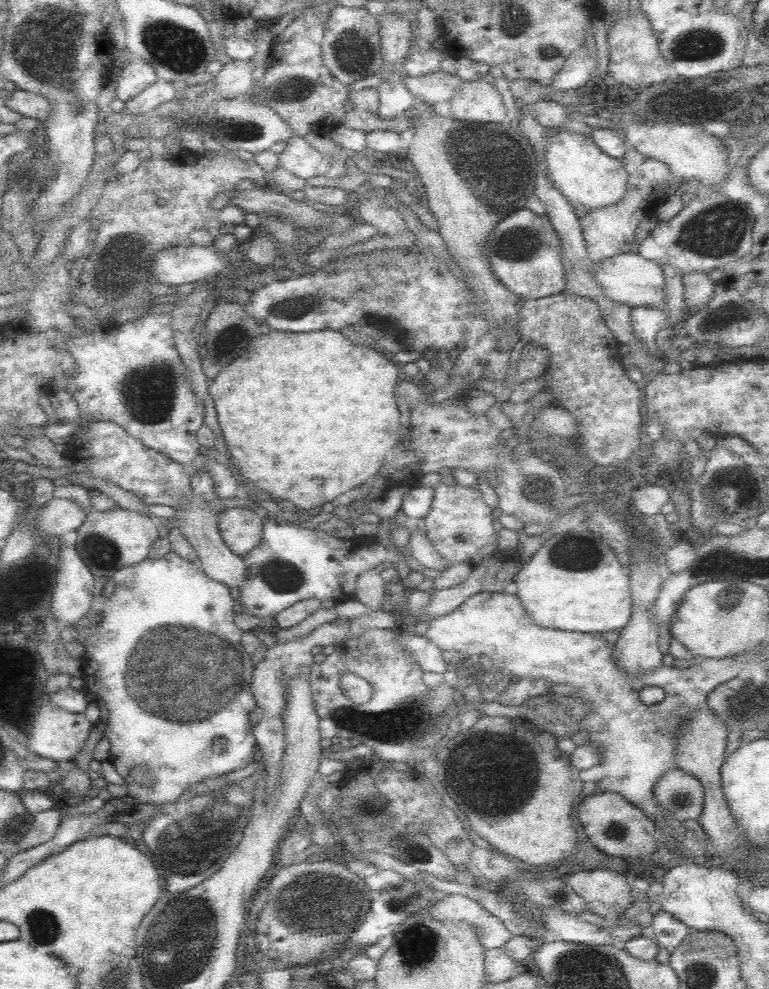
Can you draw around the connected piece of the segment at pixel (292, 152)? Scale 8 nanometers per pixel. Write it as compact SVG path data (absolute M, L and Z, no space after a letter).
M292 136L286 141L286 147L279 154L280 166L298 178L326 176L330 166L330 156L316 150L300 136Z

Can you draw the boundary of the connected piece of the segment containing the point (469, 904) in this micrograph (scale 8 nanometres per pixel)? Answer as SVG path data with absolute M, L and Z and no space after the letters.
M439 895L425 914L440 921L468 921L486 949L503 947L513 937L502 920L464 895Z

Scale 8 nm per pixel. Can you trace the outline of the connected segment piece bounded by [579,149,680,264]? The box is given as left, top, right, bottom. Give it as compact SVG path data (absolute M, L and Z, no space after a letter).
M627 150L621 158L621 163L627 170L626 194L616 204L604 206L604 208L590 209L585 216L580 217L583 237L586 241L590 258L598 264L608 258L630 251L630 246L635 243L634 232L643 216L654 215L658 202L672 196L673 193L680 193L679 190L670 189L669 168L667 164L648 158L637 150Z

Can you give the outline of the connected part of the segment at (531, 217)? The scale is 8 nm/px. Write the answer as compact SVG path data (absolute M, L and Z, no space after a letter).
M522 208L509 214L490 232L486 251L494 275L524 300L546 298L566 289L562 241L546 213L536 215L532 210Z

